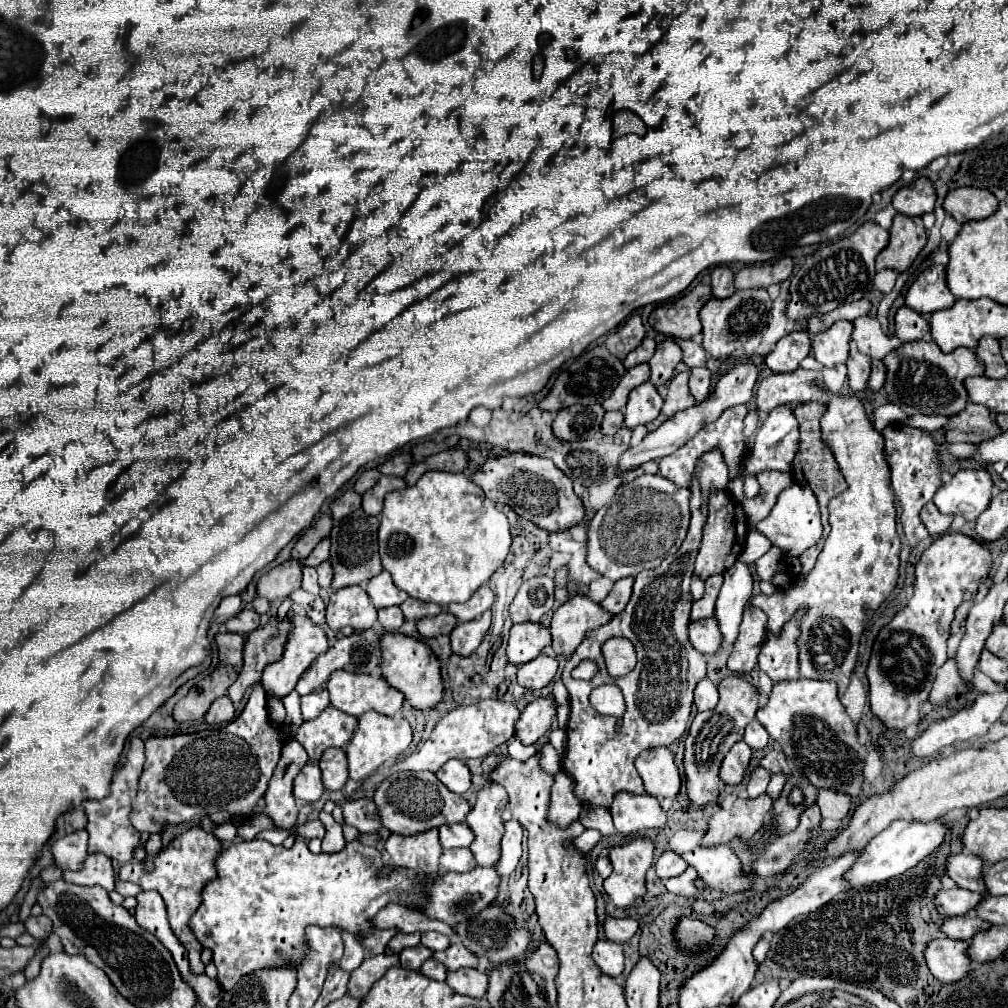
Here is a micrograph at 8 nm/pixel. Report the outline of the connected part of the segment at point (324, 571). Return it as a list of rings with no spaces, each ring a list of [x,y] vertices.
[[[323,561],[317,567],[317,573],[319,573],[319,587],[321,589],[329,589],[331,587],[331,579],[333,579],[333,567],[331,567],[331,563]]]

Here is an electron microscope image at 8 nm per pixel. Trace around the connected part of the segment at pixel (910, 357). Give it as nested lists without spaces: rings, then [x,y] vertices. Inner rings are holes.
[[[923,339],[905,343],[903,347],[893,349],[883,359],[883,363],[887,363],[887,371],[889,371],[885,381],[885,389],[889,395],[887,399],[899,405],[909,417],[919,413],[925,413],[925,415],[937,413],[937,415],[953,417],[961,413],[969,403],[969,395],[963,381],[967,377],[975,377],[983,373],[983,363],[977,359],[973,349],[959,347],[951,353],[943,353],[935,341],[923,341]]]

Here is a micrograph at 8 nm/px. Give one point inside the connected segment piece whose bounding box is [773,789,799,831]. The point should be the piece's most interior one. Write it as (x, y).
(786, 818)

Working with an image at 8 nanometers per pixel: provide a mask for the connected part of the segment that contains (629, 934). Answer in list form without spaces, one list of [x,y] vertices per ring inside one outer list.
[[[607,915],[603,929],[608,940],[623,945],[634,936],[638,926],[632,918],[617,919]]]

